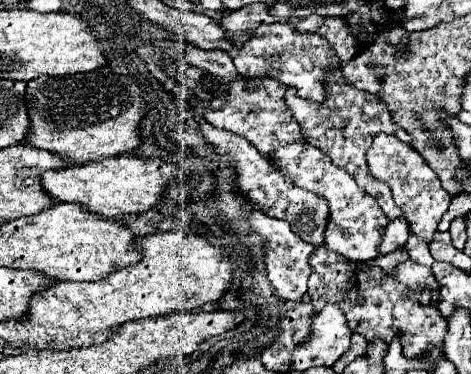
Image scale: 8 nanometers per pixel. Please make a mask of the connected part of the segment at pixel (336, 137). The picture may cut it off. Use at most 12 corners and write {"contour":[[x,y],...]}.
{"contour":[[329,73],[323,103],[287,89],[287,107],[309,143],[403,217],[391,189],[367,173],[379,133],[413,137],[375,96]]}

